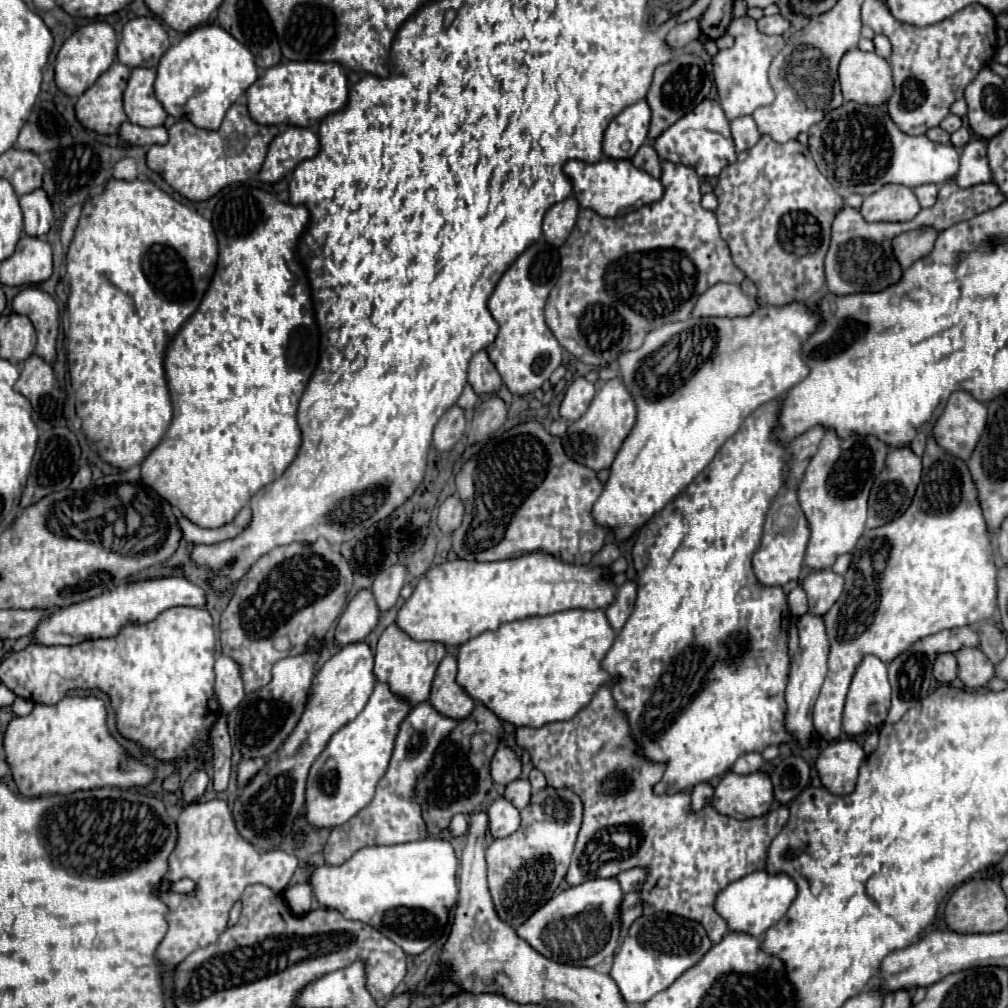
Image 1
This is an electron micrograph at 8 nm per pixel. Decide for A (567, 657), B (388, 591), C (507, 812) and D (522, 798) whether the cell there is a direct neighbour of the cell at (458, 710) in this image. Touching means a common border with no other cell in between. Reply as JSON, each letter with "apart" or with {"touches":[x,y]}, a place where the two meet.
{"A":{"touches":[459,684]},"B":"apart","C":"apart","D":"apart"}

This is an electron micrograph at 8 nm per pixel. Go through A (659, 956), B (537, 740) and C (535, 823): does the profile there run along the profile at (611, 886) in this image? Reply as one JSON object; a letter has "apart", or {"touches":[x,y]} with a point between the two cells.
{"A":{"touches":[618,945]},"B":{"touches":[592,877]},"C":{"touches":[537,910]}}

